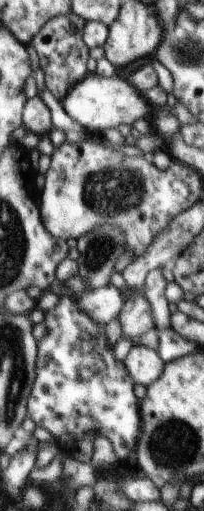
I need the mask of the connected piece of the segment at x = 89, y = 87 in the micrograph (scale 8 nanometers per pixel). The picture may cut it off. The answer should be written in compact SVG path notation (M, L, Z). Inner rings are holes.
M88 73L83 80L70 88L60 104L62 110L65 110L65 113L88 134L101 134L109 128L117 129L121 124L132 125L138 118L148 120L152 112L152 107L145 100L144 94L118 75L99 77L94 73Z

